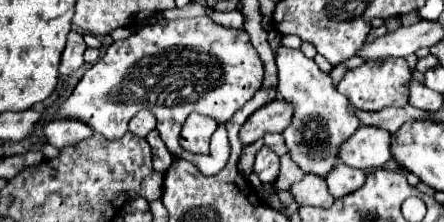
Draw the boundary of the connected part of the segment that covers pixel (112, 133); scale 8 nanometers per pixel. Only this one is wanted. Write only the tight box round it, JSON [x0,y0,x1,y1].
[58,17,264,175]

